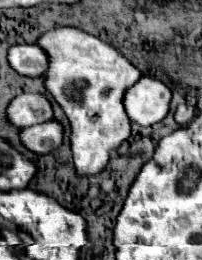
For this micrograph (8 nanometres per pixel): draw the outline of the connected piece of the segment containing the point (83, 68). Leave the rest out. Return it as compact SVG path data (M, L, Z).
M56 27L40 35L36 45L50 57L44 89L68 117L74 169L80 177L96 175L104 171L110 151L130 137L130 119L122 107L122 97L142 73L116 47L74 27Z

